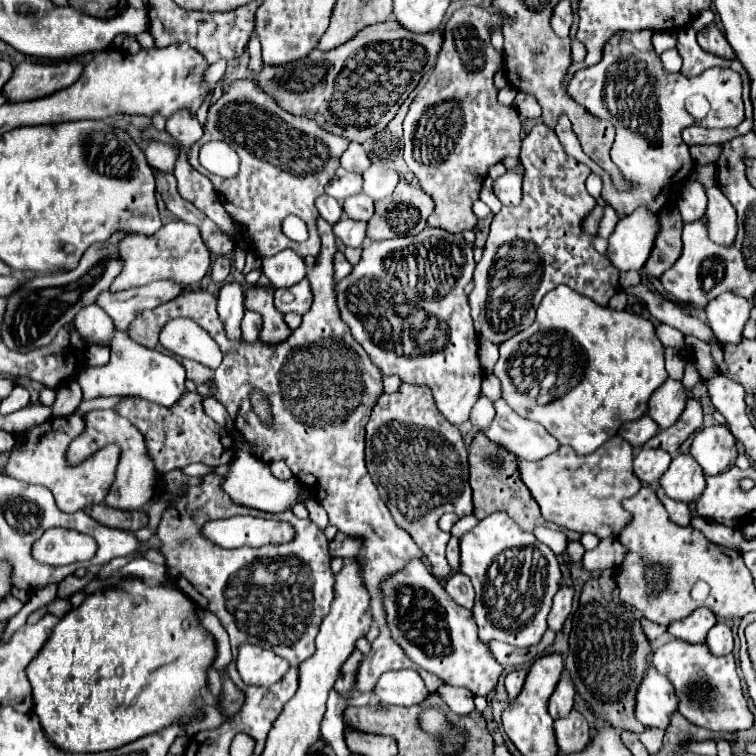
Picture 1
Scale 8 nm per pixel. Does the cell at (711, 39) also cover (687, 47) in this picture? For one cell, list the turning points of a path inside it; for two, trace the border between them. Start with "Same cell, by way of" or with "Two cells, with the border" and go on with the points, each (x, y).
Two cells, with the border (697, 33), (698, 45), (704, 51), (709, 51), (726, 59), (736, 58)

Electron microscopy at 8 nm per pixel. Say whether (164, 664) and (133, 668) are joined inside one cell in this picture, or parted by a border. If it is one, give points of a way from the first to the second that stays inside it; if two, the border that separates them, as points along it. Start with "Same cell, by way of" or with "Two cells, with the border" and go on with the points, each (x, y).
Same cell, by way of (149, 663)

